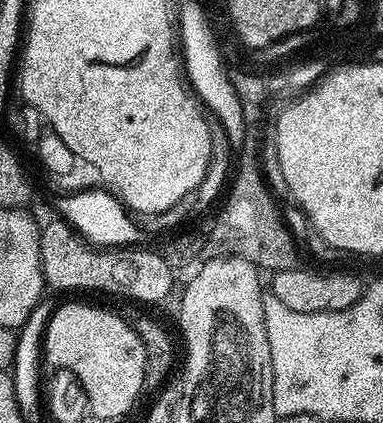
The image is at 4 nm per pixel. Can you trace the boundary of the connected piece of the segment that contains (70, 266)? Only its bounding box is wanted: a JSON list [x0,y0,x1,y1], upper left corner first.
[39,220,176,301]

